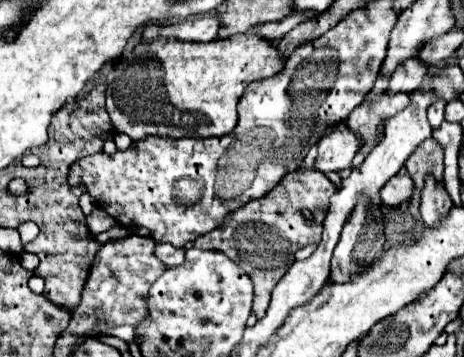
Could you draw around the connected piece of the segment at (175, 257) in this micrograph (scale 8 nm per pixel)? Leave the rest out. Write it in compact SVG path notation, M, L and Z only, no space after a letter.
M156 244L156 256L166 268L174 268L174 266L182 264L184 250L182 248L174 248L172 244Z

